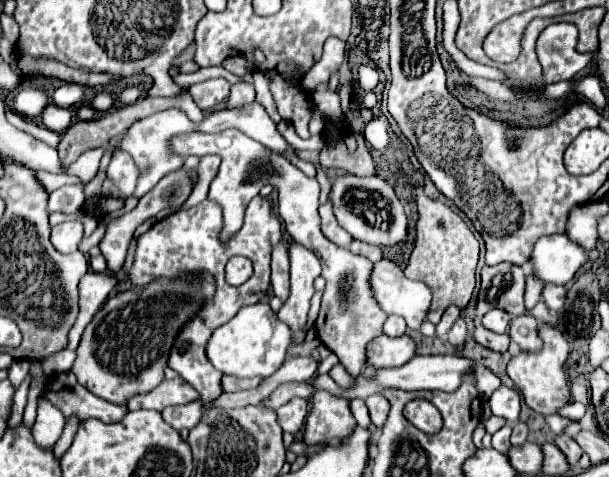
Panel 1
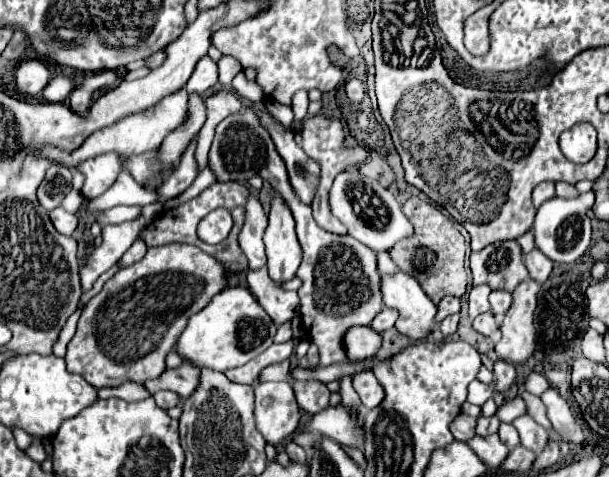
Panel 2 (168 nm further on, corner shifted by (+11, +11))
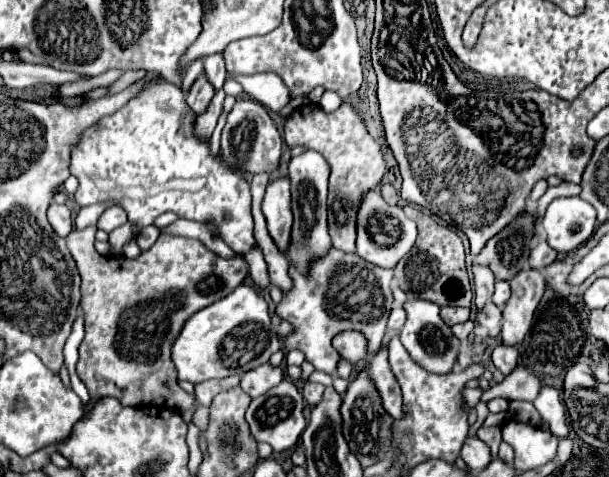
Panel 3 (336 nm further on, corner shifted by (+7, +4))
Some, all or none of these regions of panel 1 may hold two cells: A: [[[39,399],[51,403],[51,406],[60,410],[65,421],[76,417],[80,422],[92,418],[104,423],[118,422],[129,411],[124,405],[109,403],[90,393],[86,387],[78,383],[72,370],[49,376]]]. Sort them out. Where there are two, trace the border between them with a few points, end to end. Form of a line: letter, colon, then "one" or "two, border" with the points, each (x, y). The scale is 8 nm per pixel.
A: one

